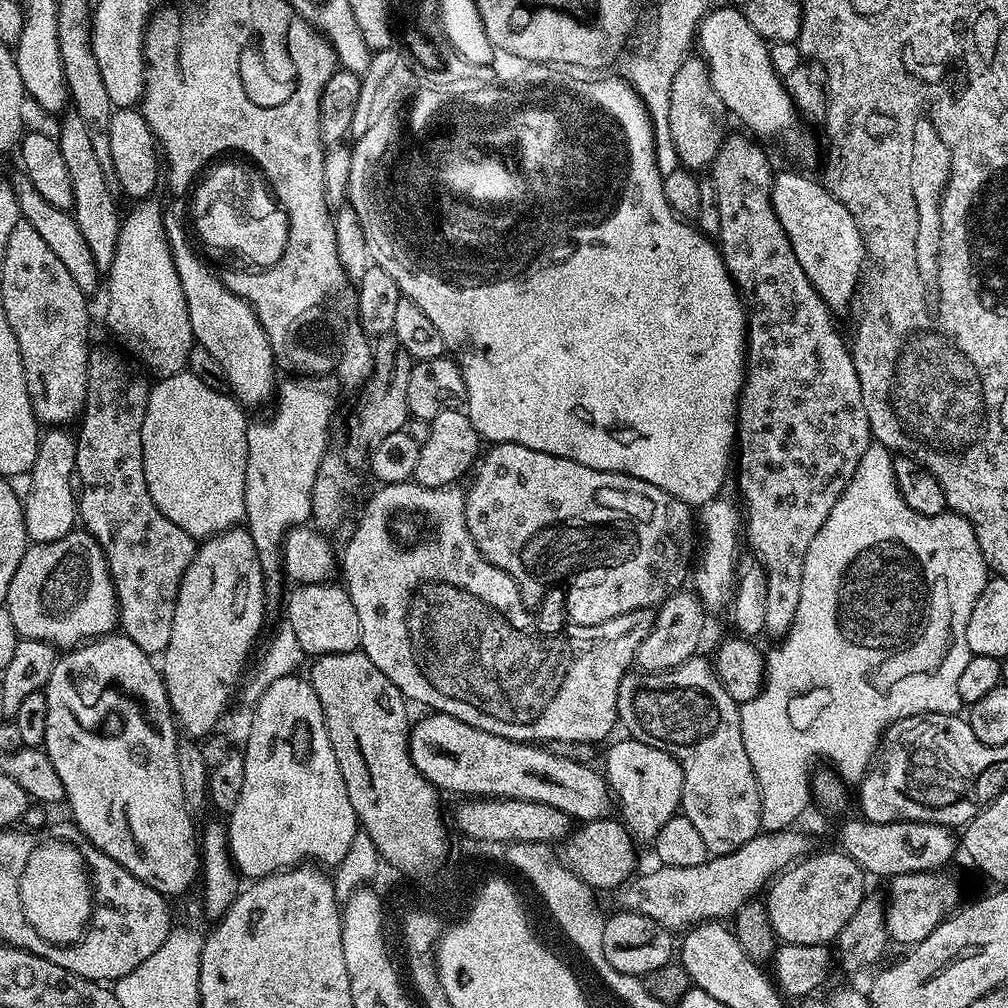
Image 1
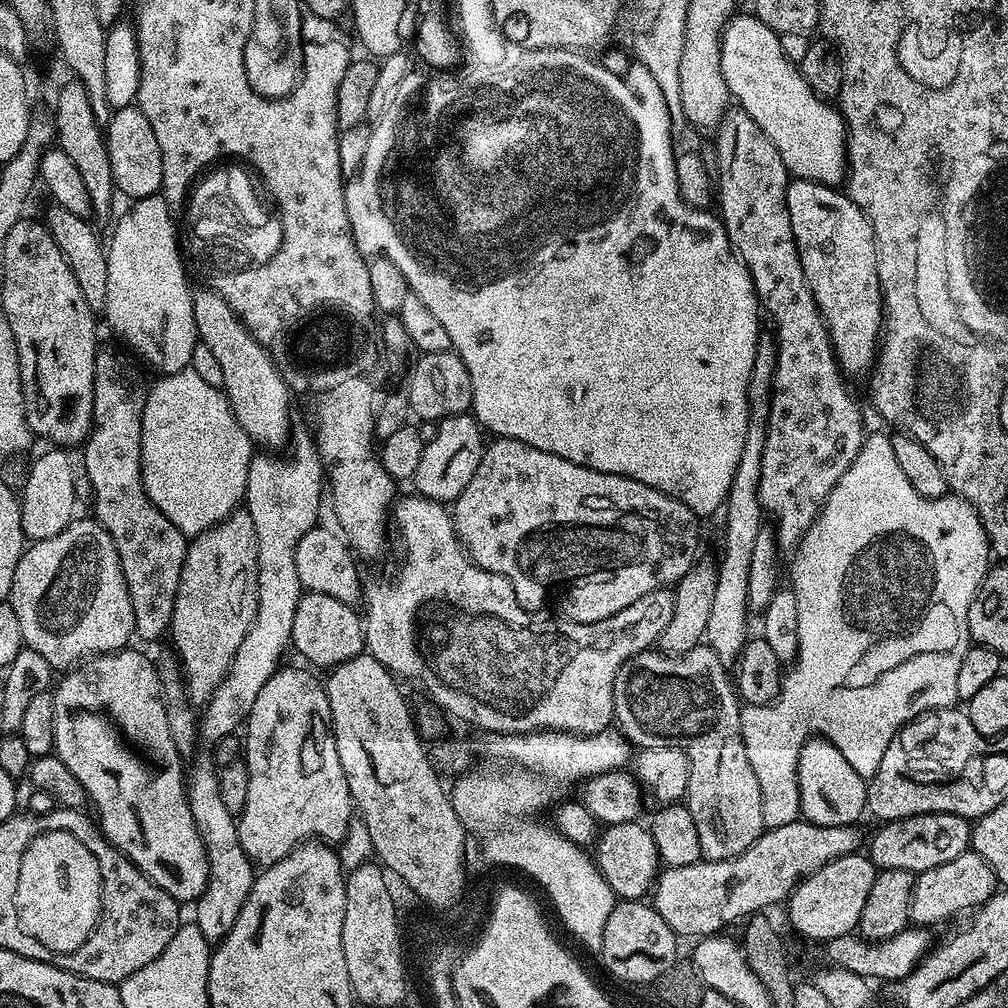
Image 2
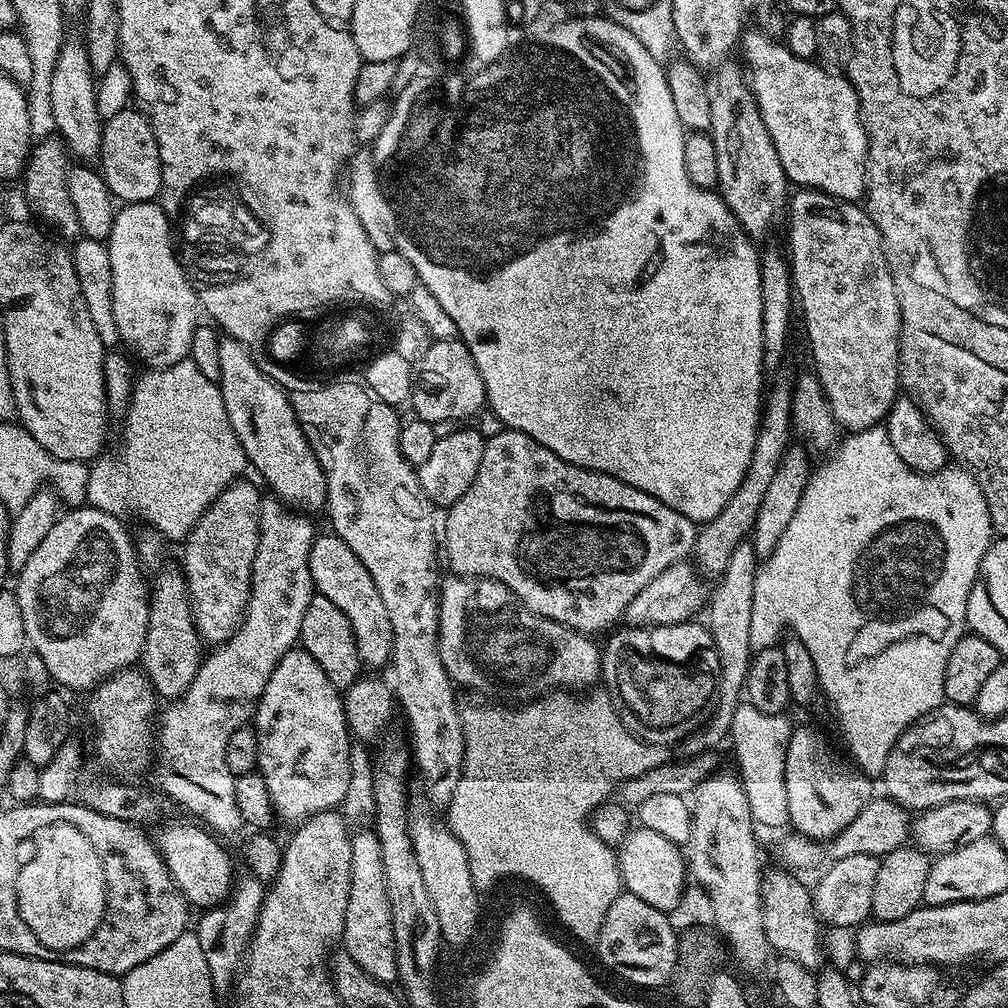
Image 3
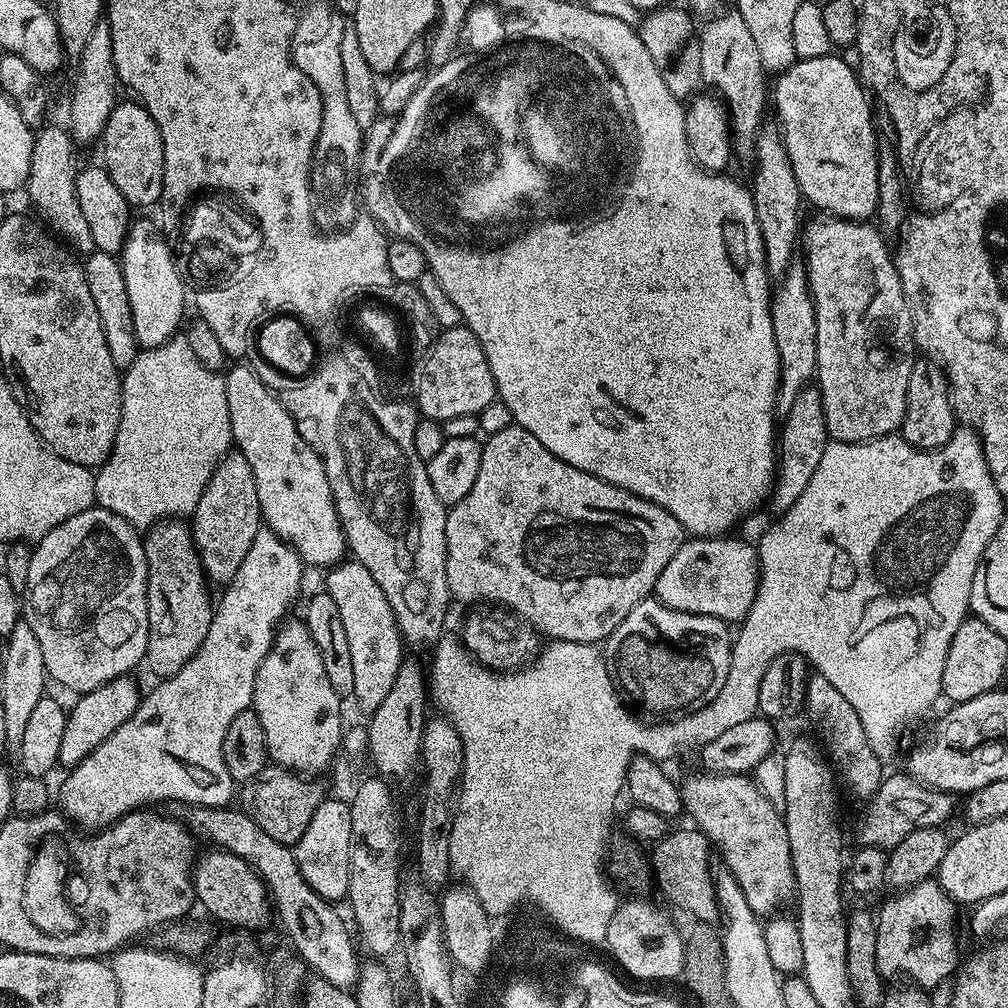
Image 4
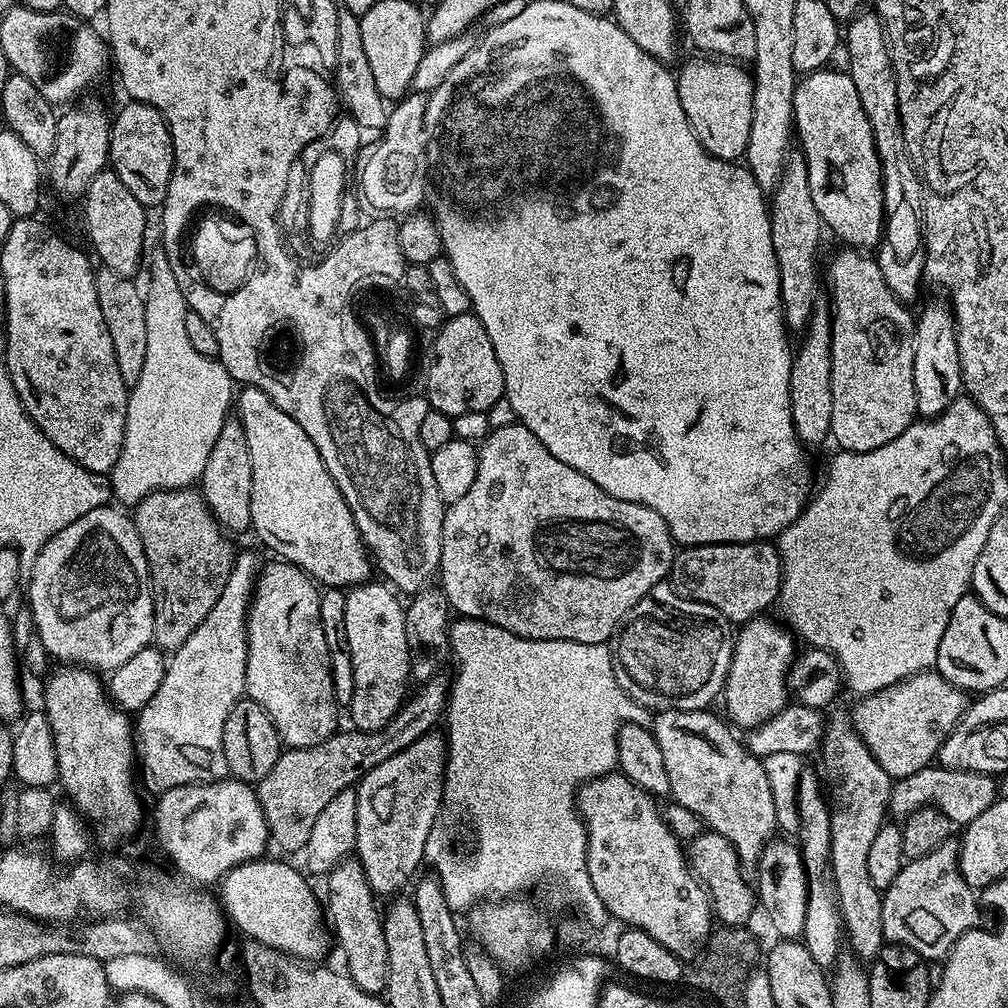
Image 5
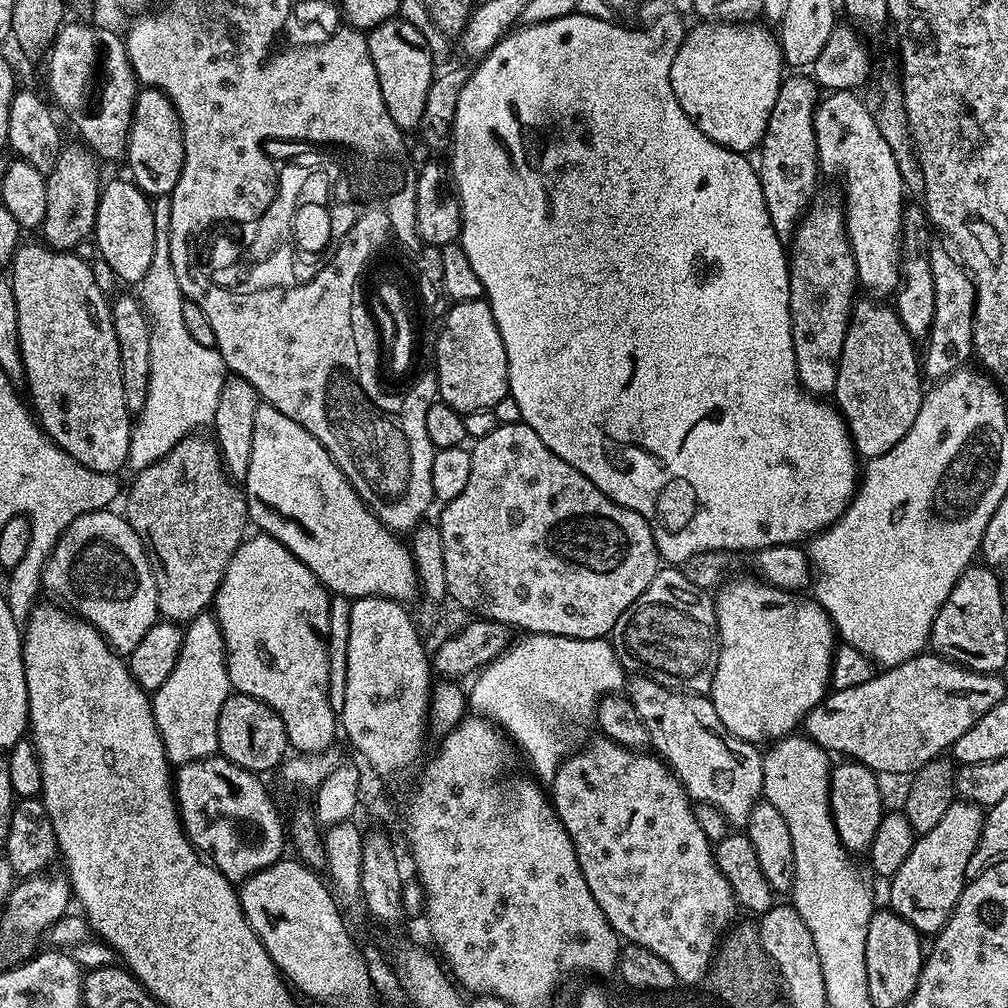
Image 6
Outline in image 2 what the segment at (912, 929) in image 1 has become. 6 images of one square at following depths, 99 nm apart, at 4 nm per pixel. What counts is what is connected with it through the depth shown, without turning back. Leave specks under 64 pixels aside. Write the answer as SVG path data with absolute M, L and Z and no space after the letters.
M971 850L963 852L954 862L946 862L934 870L926 870L915 877L912 885L912 905L908 919L916 926L933 926L951 918L955 912L967 913L985 904L997 891L998 881L992 867Z

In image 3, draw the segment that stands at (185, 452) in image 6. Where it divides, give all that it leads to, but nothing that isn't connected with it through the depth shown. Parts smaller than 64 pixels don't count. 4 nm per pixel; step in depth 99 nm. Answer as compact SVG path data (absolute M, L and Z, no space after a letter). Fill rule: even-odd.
M164 566L150 580L148 597L148 629L144 643L142 668L157 697L171 702L177 700L194 682L202 659L202 641L194 626L190 598L183 571L179 567ZM144 664L144 665L143 665ZM165 696L165 697L164 697Z

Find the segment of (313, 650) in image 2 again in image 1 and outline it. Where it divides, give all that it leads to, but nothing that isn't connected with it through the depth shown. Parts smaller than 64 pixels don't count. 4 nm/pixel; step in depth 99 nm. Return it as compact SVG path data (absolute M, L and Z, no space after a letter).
M325 582L301 584L291 590L293 592L288 596L286 621L298 637L305 657L346 654L360 648L362 630L358 626L358 610L354 610L354 602L350 602L347 588L336 582Z

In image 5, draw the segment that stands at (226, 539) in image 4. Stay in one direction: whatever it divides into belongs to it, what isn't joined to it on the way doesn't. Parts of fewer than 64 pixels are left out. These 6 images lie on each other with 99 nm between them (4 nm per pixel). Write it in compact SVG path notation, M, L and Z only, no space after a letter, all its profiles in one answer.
M229 418L222 426L218 433L218 442L214 442L214 450L210 450L206 470L199 478L198 488L212 512L212 517L225 532L247 533L251 529L250 490L254 490L254 474L250 462L250 445L246 442L246 430L239 418Z

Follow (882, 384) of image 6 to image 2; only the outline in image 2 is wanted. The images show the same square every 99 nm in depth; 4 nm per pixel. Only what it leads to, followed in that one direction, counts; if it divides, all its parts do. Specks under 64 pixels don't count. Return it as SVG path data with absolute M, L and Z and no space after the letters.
M793 179L786 189L786 206L790 210L790 226L794 230L804 277L814 294L820 317L828 328L840 371L849 377L860 376L864 371L865 375L873 367L874 349L882 328L882 297L876 273L876 232L865 212L847 194L826 184Z

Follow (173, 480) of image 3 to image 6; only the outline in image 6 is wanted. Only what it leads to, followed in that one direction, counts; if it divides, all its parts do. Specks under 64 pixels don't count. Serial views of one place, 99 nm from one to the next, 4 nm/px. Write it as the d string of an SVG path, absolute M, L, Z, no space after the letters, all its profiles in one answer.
M171 196L155 197L152 213L154 214L154 259L150 262L150 270L146 270L146 278L138 285L138 299L144 305L144 313L152 326L150 334L150 374L146 402L140 408L132 426L132 441L128 451L127 467L132 470L146 468L158 462L178 442L186 437L207 429L214 418L214 410L218 410L218 394L222 394L222 382L226 375L224 359L219 352L209 350L206 346L198 346L194 342L190 330L186 330L186 321L182 319L182 306L185 298L182 286L178 286L178 277L174 274L174 266L170 263L170 202Z

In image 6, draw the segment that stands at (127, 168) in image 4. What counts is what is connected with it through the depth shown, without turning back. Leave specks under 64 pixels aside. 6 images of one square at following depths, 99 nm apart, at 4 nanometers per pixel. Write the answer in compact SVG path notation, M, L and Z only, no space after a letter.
M141 87L136 93L136 105L128 131L126 153L127 175L133 184L149 198L171 196L184 165L184 129L176 118L176 108L164 92Z

